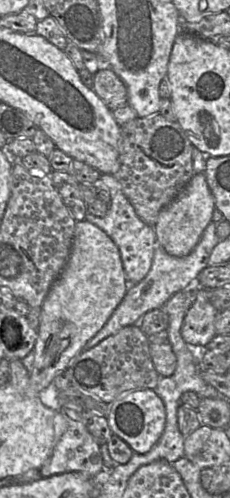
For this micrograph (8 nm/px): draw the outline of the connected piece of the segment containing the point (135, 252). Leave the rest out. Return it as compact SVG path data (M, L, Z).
M101 174L100 180L108 188L111 196L109 211L103 218L87 212L84 220L102 229L113 240L119 249L129 286L130 284L137 284L146 277L152 266L156 240L154 228L138 217L133 206L125 196L121 184L113 175Z

